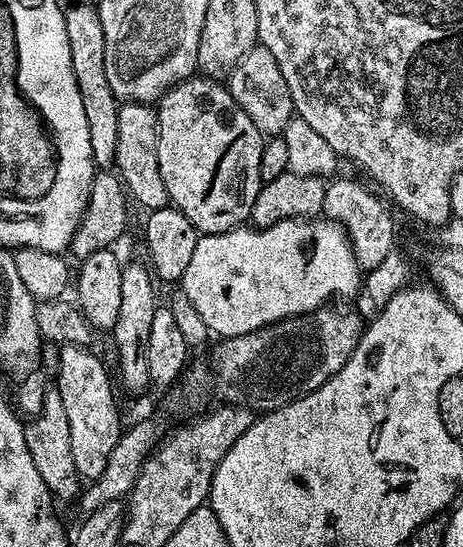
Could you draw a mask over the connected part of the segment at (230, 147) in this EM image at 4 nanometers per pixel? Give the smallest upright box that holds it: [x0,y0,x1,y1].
[156,74,264,236]

